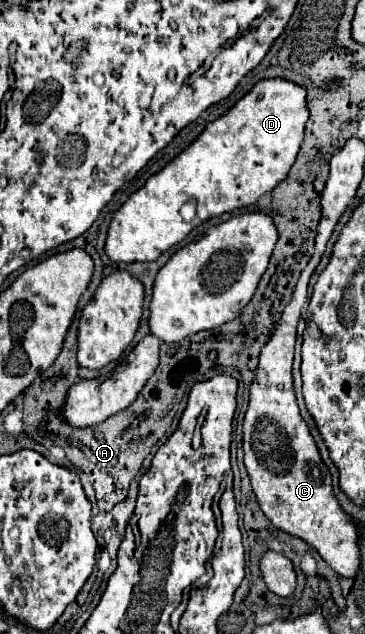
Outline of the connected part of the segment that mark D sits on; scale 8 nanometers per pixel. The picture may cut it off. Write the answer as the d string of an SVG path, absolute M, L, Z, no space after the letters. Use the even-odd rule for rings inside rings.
M283 77L275 79L263 79L259 81L245 97L241 97L225 115L215 119L205 127L205 131L185 149L181 151L171 163L167 163L159 173L151 175L147 183L137 189L113 215L113 221L109 225L105 251L111 261L155 261L159 253L165 253L173 245L181 243L191 229L201 225L203 221L235 211L239 207L247 207L259 201L265 193L273 191L273 187L283 181L295 163L295 157L303 143L303 131L305 123L309 119L309 107L307 107L307 89L291 83ZM187 201L195 201L197 215L191 221L185 221L181 217L181 207Z

